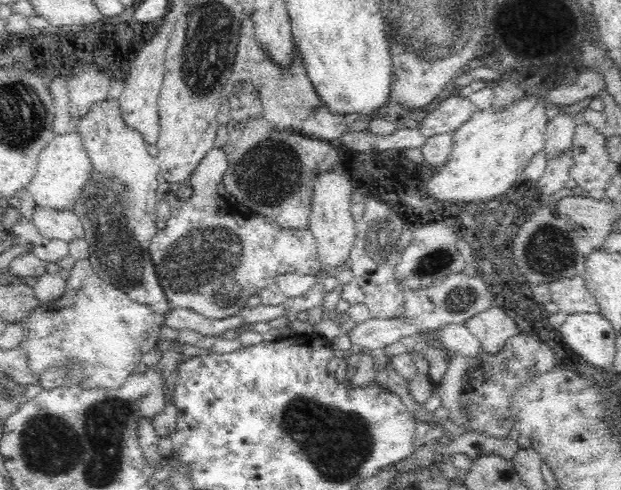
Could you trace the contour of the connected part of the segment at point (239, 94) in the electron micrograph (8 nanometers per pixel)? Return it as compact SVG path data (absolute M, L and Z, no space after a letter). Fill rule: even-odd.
M239 81L230 92L228 102L231 120L226 125L229 140L222 147L227 154L228 167L223 175L221 191L232 195L235 204L249 208L250 214L272 218L279 226L290 229L307 229L315 180L323 171L335 170L339 165L339 152L327 141L305 138L303 135L278 130L264 118L264 108L257 87L249 81Z

